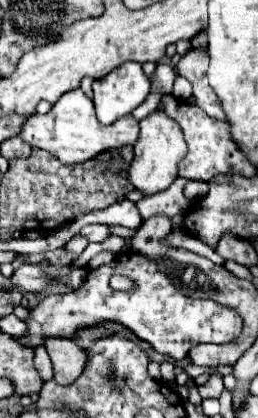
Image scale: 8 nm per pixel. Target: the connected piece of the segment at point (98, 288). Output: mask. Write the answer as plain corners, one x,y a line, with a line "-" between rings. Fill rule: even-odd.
137,252
117,254
111,264
99,266
87,274
83,284
69,294
53,294
41,300
27,316
27,334
17,336
27,348
43,346
47,338
67,338
75,340
77,332
83,328
99,326
105,322
119,322
129,328
139,340
149,342
155,352
179,362
187,356
191,346
199,342
223,344
231,342
241,334
241,318
231,308
219,306
213,300
191,300
183,296
169,280
165,272
159,270
157,262
141,256
-
113,274
127,276
135,282
133,290
115,292
109,286

